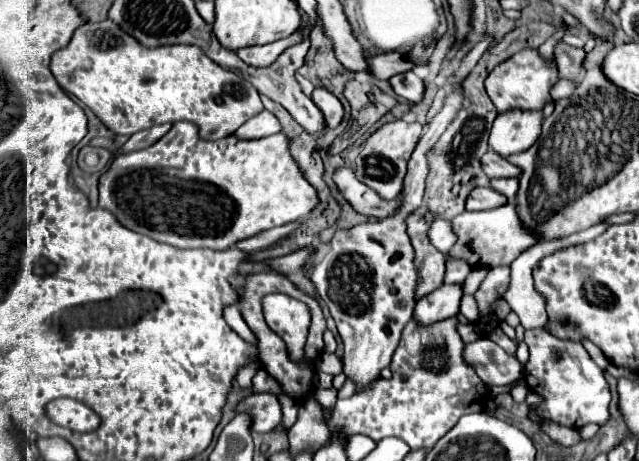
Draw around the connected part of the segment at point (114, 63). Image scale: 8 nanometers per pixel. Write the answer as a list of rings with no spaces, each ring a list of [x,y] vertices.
[[[111,21],[81,25],[69,45],[53,53],[51,71],[61,89],[83,101],[109,131],[131,135],[119,153],[145,149],[159,141],[171,129],[171,125],[159,123],[191,121],[199,127],[200,137],[209,141],[229,137],[235,131],[239,139],[261,139],[281,131],[277,117],[261,111],[263,103],[257,89],[235,73],[221,69],[201,49],[193,45],[147,49]]]

